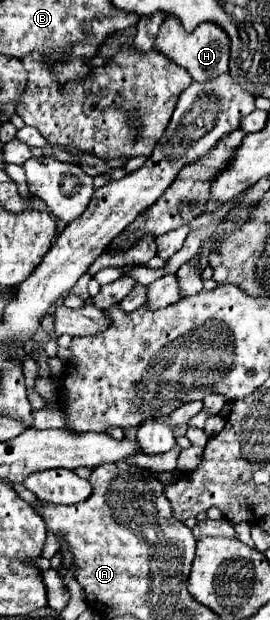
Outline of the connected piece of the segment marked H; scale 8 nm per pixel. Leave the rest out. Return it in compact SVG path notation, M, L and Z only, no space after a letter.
M166 18L162 24L158 38L154 42L154 50L164 54L168 60L174 60L174 64L186 68L194 82L206 82L214 80L220 74L228 72L228 58L230 58L230 40L226 40L226 34L216 24L200 24L194 32L182 32L178 28L178 20Z

